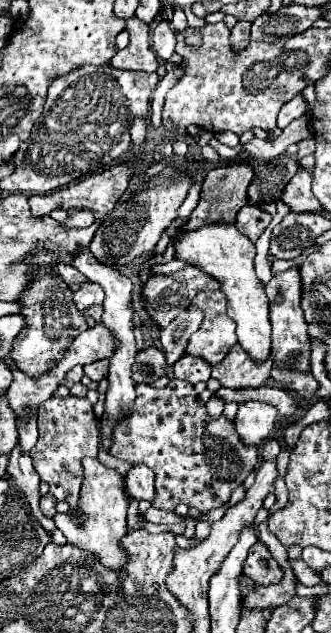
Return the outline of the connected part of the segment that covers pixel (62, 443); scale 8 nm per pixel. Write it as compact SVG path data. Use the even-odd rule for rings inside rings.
M64 397L64 399L48 399L38 407L38 443L32 449L34 469L40 479L50 485L50 493L68 503L72 509L78 508L82 485L82 465L80 457L98 453L98 427L92 405L88 399L80 397Z

